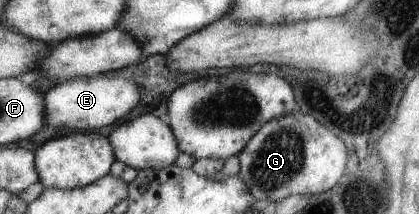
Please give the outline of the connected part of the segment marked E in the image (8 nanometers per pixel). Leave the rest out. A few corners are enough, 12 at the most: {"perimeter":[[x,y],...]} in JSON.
{"perimeter":[[82,76],[45,99],[45,123],[94,132],[140,99],[132,81]]}

